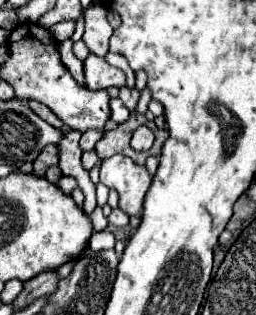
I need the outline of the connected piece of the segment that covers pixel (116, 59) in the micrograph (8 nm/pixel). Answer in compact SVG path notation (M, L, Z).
M108 53L106 55L106 61L110 63L110 65L114 65L114 67L118 67L118 69L122 69L124 73L126 73L126 77L128 77L128 81L126 81L126 87L130 87L130 89L134 89L134 71L130 69L130 65L128 65L128 61L126 61L126 57L122 57L122 55L118 55L118 53Z

